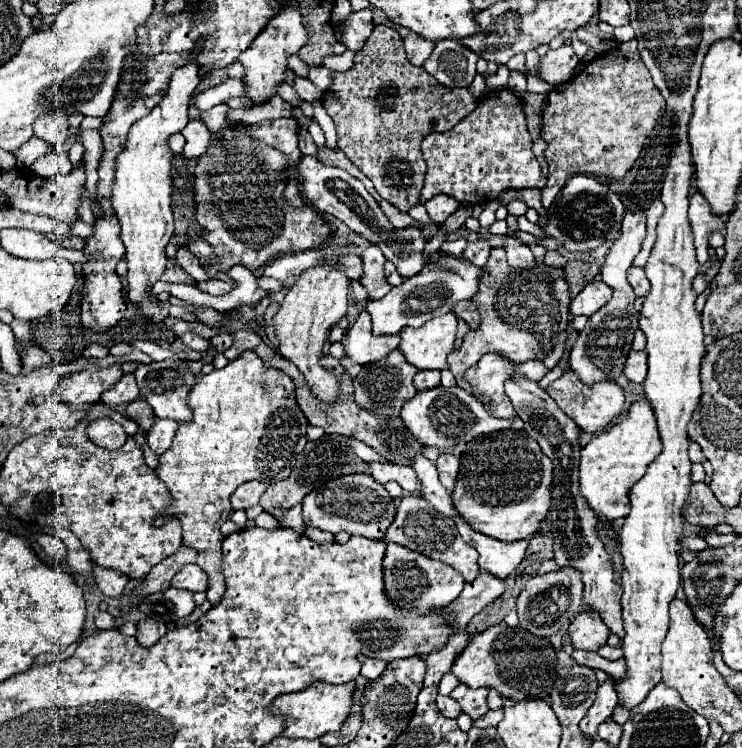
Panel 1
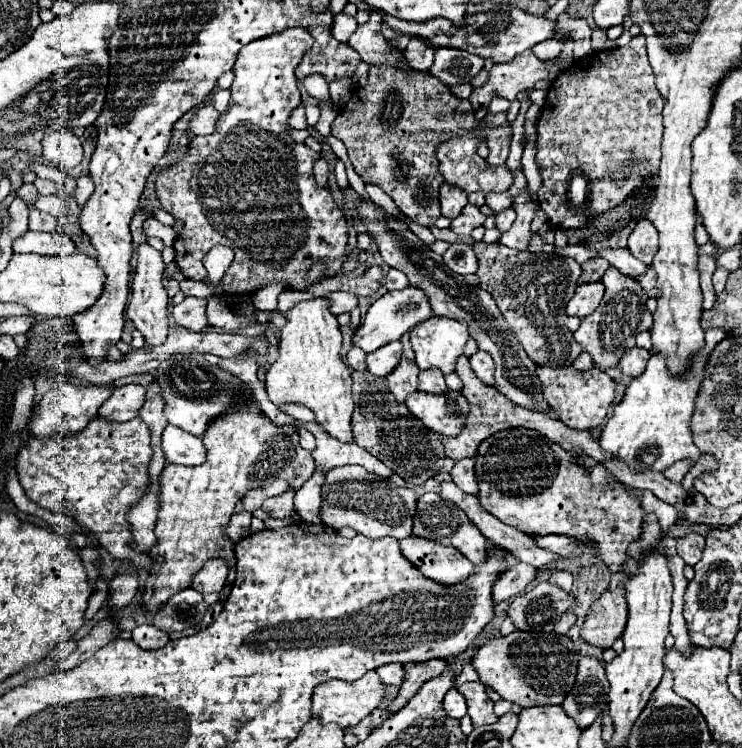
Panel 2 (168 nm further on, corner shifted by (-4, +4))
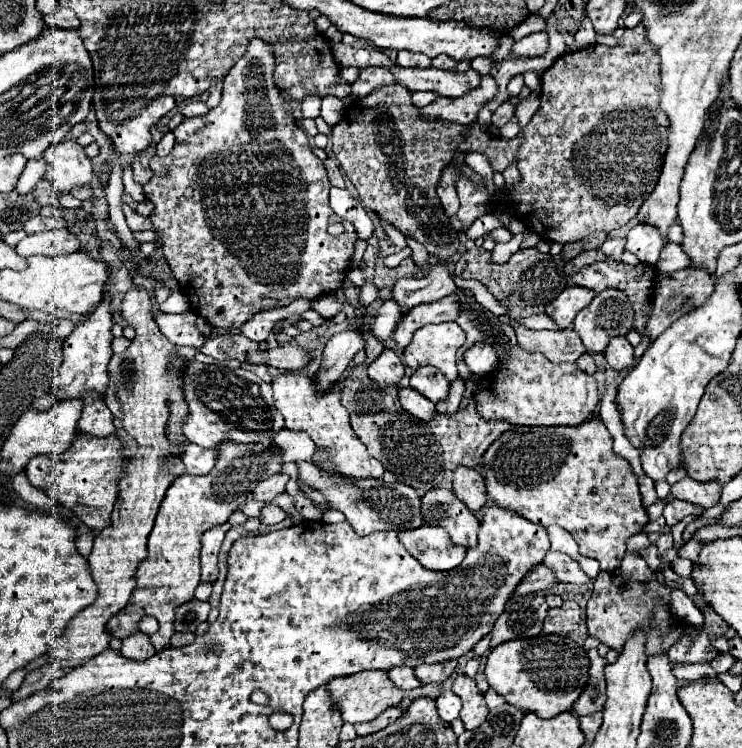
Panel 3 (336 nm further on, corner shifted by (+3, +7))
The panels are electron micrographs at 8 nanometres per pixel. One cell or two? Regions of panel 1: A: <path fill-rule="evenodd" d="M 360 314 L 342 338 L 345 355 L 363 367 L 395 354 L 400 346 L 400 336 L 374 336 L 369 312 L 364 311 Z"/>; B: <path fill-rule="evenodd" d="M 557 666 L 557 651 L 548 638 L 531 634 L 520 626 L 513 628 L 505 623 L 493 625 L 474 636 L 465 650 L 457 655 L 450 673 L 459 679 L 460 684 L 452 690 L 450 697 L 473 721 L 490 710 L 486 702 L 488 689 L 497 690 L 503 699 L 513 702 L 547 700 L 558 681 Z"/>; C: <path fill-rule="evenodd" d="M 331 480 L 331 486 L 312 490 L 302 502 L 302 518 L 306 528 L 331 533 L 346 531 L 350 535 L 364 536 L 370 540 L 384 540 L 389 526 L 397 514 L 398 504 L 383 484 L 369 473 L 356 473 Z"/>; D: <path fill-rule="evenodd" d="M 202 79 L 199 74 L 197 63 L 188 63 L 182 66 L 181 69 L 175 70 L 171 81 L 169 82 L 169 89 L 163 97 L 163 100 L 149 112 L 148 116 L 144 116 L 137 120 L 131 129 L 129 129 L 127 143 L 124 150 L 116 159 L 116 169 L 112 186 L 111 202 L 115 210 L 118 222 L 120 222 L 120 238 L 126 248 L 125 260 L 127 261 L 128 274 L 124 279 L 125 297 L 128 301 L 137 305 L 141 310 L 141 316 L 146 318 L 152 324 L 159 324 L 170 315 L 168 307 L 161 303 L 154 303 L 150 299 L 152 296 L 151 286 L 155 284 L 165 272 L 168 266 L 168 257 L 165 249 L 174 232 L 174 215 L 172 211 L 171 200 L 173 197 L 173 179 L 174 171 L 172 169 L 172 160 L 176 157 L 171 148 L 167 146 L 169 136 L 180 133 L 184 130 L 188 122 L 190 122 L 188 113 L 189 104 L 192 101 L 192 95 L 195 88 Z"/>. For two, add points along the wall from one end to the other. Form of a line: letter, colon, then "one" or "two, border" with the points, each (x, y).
A: one
B: two, border (460, 683), (462, 682), (470, 687), (483, 686), (488, 688)
C: one
D: one

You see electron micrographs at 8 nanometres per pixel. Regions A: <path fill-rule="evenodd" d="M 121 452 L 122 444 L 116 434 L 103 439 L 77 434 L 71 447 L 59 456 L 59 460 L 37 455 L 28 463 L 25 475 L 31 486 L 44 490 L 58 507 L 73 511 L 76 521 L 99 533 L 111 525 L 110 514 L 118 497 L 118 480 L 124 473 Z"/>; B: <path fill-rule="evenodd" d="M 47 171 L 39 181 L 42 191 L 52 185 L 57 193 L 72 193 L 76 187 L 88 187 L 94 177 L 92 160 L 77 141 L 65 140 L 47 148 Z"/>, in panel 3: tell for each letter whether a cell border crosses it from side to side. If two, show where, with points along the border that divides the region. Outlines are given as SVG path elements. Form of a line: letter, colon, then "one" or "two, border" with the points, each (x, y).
A: one
B: one

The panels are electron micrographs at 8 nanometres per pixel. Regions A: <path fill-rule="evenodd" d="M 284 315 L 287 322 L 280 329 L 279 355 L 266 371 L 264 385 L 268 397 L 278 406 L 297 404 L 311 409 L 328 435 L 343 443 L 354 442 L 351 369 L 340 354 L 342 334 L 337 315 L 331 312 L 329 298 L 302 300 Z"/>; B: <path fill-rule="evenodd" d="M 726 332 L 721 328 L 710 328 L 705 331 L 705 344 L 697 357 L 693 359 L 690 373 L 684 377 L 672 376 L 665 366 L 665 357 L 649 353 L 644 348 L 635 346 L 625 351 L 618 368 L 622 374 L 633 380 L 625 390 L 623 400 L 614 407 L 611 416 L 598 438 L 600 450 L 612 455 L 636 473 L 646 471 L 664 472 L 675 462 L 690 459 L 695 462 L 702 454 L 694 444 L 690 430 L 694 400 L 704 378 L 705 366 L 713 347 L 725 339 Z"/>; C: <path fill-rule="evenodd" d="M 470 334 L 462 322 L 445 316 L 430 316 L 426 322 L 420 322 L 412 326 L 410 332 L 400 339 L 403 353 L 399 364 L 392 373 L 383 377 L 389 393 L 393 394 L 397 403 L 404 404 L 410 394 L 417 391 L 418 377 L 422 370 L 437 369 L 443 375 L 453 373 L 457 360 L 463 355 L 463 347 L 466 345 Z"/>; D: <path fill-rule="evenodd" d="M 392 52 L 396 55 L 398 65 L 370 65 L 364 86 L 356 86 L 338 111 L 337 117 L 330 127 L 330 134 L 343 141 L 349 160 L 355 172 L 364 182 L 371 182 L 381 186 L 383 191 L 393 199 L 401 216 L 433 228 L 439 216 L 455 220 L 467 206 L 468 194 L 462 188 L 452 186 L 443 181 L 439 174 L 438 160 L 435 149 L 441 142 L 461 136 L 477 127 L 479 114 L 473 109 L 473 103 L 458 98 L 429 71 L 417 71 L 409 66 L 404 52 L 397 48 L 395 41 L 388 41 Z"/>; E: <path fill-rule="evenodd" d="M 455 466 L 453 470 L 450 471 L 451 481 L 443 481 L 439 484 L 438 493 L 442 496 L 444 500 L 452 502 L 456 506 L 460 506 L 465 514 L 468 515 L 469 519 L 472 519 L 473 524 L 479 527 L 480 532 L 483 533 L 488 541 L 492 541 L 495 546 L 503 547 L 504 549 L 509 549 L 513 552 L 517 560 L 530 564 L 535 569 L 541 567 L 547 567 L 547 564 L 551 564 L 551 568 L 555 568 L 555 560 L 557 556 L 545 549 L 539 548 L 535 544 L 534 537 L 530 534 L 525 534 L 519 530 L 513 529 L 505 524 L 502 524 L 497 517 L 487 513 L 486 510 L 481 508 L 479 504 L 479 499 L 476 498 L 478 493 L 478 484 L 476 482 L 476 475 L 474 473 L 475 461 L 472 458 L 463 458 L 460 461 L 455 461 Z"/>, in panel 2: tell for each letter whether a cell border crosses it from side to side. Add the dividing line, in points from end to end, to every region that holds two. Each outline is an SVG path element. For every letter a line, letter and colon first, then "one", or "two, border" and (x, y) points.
A: one
B: two, border (652, 353), (642, 372), (633, 379)
C: two, border (408, 333), (409, 342), (414, 353), (414, 360), (420, 370)
D: two, border (443, 181), (438, 189), (439, 211), (442, 214)
E: two, border (451, 481), (467, 493), (475, 495)

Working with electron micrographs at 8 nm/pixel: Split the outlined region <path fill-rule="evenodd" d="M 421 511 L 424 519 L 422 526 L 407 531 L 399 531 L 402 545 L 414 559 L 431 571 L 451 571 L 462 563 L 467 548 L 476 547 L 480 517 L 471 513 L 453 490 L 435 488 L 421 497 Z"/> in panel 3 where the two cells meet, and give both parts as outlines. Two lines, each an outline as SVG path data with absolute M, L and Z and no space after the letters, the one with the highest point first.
M439 487L425 492L421 497L421 511L424 524L443 528L454 544L476 547L480 517L471 513L453 490Z
M436 525L422 526L407 531L399 531L402 545L414 559L431 571L451 571L462 563L467 547L451 542L447 531Z

